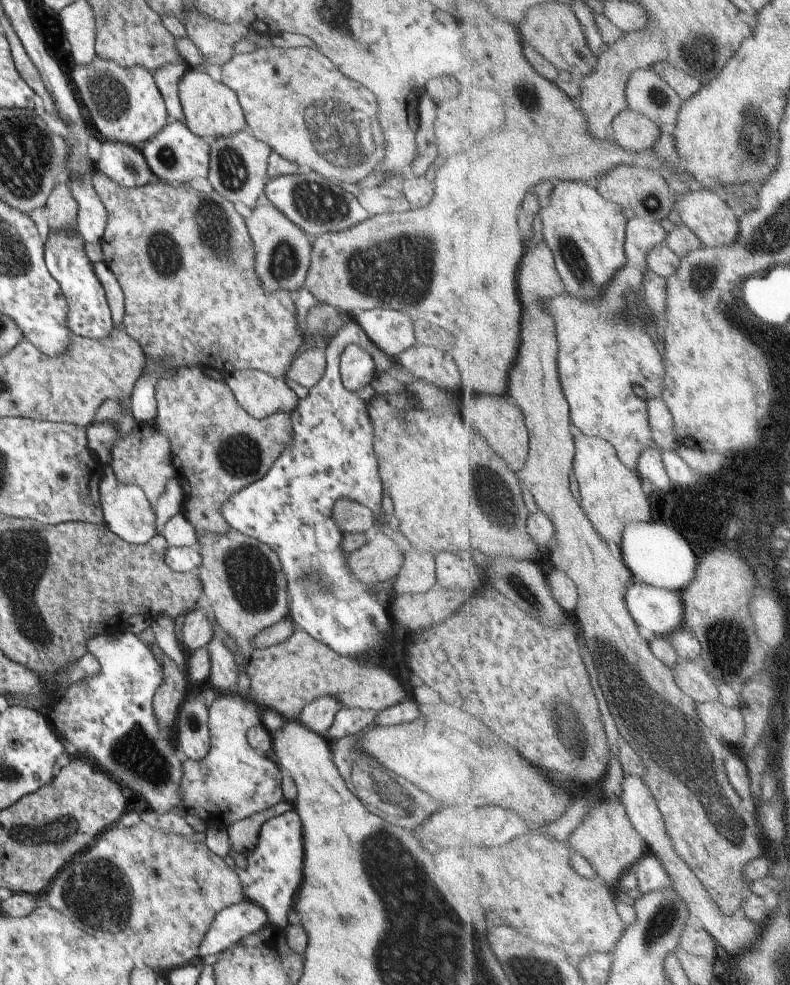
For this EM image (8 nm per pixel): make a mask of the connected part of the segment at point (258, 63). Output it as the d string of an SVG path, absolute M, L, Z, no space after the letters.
M271 45L237 53L220 66L220 81L234 90L248 132L295 166L308 166L337 185L339 182L355 184L380 168L385 141L379 128L379 106L374 92L343 76L315 46L285 48Z

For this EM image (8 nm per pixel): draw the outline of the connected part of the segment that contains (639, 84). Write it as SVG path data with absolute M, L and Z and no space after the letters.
M637 69L627 83L628 106L658 123L663 129L673 129L683 104L681 95L651 69Z

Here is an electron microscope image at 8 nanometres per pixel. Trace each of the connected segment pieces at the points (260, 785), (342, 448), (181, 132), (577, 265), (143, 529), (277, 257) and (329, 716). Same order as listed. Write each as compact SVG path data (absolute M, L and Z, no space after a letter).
M235 692L216 694L215 699L208 707L208 749L206 755L199 760L187 759L181 756L182 765L182 782L178 786L179 804L172 812L180 817L195 816L204 820L207 825L219 826L226 828L238 820L247 818L257 812L263 812L270 806L277 804L282 798L280 789L280 780L283 773L273 762L270 756L257 754L247 742L246 730L261 724L260 710L251 696L242 697Z
M353 318L347 319L346 323L340 326L338 333L326 342L326 367L321 380L308 389L307 397L299 399L295 408L288 414L292 430L291 442L281 451L263 478L232 494L220 506L220 515L231 529L253 537L275 552L286 578L287 614L292 618L297 630L305 631L311 638L344 657L375 662L385 655L381 652L387 650L390 644L389 609L373 598L375 590L368 588L371 584L354 579L346 569L346 556L343 556L339 549L343 533L331 518L332 504L338 498L357 501L373 510L375 514L375 508L381 500L382 486L377 475L377 462L372 449L372 426L365 410L366 404L355 393L344 390L338 375L339 357L349 344L365 349L371 355L374 369L378 372L387 372L394 367L394 360L370 342L359 324Z
M184 121L166 123L149 140L138 148L150 171L159 181L185 185L195 178L205 178L208 173L209 141L191 134Z
M563 182L553 189L550 195L550 206L537 210L543 226L543 236L554 254L557 270L563 279L567 295L574 295L583 300L599 298L603 290L615 275L626 267L626 229L628 220L623 216L622 206L607 200L597 188L589 188L577 182Z
M111 467L103 468L103 478L98 483L98 497L102 512L102 523L123 542L140 545L147 542L155 530L153 526L153 507L143 491L134 484L118 483L112 475Z
M257 205L244 218L246 231L254 250L254 273L262 290L271 292L285 291L296 297L296 290L304 284L304 278L310 257L310 242L298 226L289 222L279 210L272 205Z
M319 697L303 707L297 720L305 728L326 738L326 730L333 722L335 713L341 708L343 708L342 704L335 697Z

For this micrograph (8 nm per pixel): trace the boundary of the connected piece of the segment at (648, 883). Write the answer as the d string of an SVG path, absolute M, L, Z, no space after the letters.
M649 850L634 866L638 878L638 890L644 895L654 890L673 887L673 882L660 858Z

